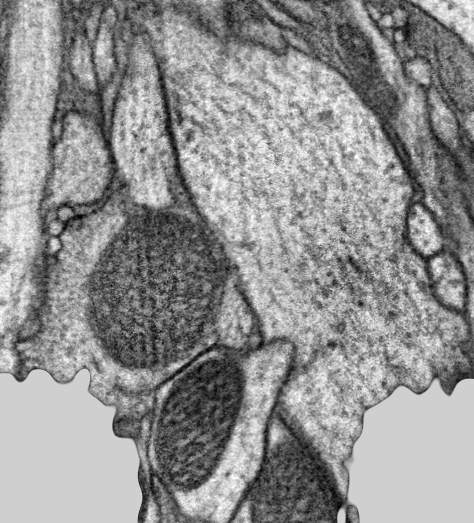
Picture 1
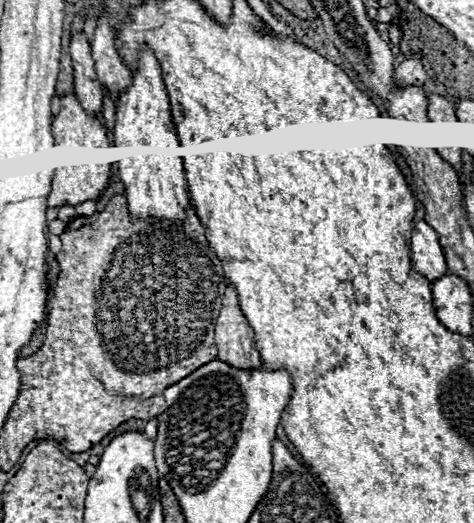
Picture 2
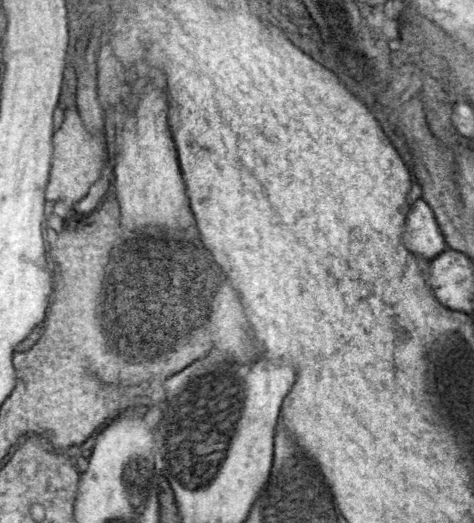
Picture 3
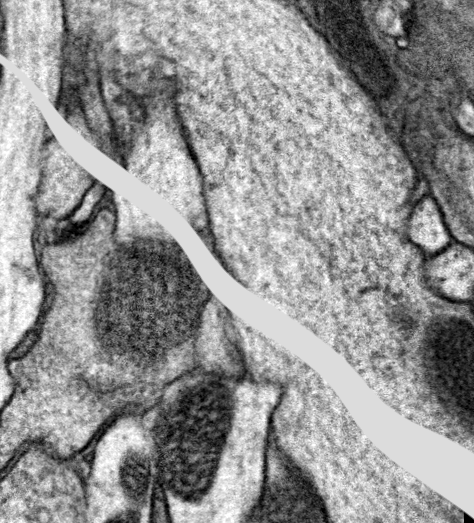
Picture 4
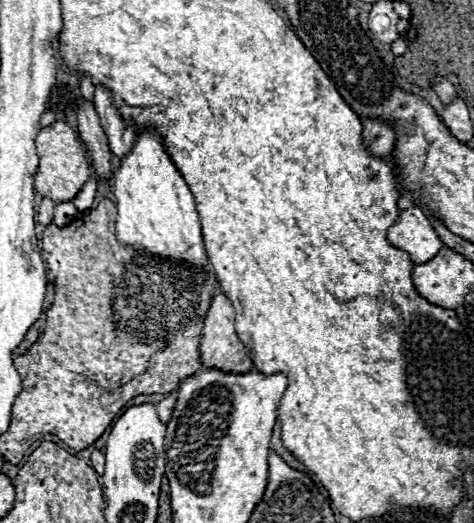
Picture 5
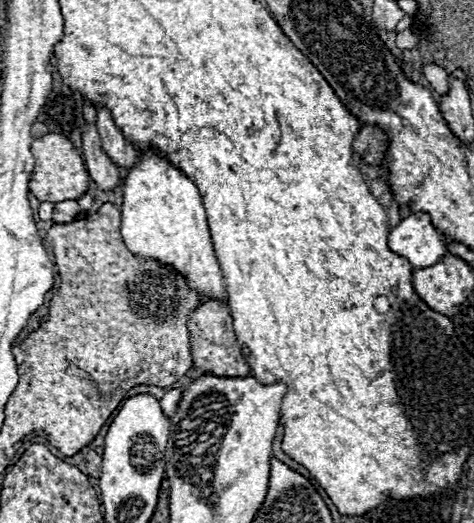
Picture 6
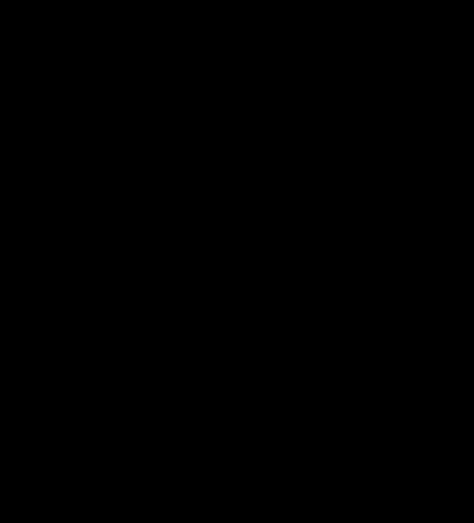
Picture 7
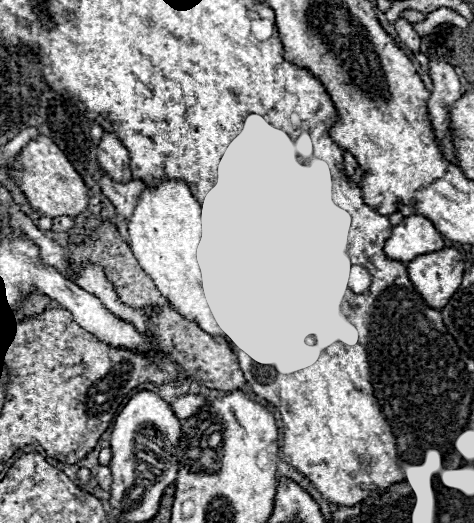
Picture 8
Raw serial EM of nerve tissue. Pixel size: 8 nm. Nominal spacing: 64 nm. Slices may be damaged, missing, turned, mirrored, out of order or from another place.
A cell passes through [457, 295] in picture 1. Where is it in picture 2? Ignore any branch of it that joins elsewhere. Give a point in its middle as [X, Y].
[451, 298]

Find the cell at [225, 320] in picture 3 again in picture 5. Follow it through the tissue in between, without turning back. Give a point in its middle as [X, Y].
[220, 349]

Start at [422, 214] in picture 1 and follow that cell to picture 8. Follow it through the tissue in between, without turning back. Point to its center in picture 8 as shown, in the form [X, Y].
[416, 236]

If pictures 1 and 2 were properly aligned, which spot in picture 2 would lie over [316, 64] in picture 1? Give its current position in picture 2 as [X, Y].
[314, 58]

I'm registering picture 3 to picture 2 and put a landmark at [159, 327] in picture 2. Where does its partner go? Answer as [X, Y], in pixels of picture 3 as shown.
[158, 316]

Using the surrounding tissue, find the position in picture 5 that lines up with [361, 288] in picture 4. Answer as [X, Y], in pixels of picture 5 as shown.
[354, 294]

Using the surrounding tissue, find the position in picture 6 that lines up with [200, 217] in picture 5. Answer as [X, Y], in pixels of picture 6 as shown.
[205, 212]

